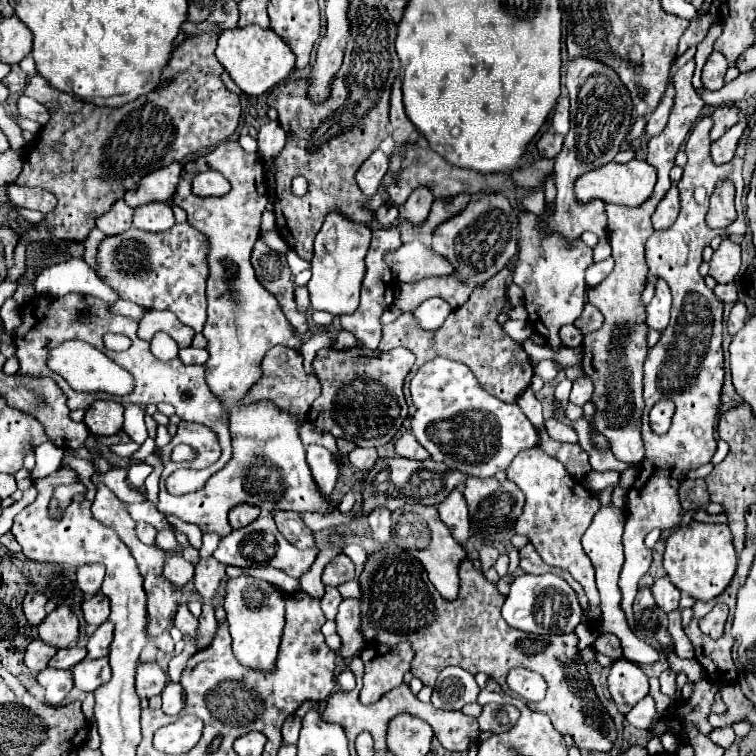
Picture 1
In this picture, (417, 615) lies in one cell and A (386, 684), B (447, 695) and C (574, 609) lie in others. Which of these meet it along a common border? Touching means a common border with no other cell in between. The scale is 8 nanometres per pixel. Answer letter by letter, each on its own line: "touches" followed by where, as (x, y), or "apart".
A: touches (411, 647)
B: touches (450, 665)
C: touches (526, 631)

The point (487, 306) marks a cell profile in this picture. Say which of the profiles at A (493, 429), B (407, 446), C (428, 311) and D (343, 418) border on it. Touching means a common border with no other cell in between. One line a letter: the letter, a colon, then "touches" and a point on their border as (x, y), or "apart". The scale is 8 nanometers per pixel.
A: touches (467, 367)
B: apart
C: touches (429, 329)
D: touches (407, 374)

